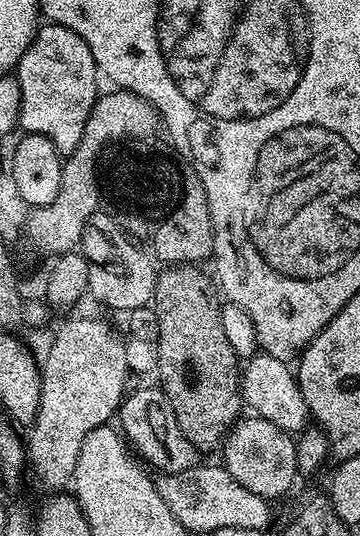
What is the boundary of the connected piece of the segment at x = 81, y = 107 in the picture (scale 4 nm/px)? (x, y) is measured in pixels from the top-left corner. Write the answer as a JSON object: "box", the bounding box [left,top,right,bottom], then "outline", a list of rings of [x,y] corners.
{"box":[17,24,101,155],"outline":[[[44,24],[35,38],[29,43],[25,55],[21,55],[17,66],[17,76],[21,83],[21,115],[19,116],[19,129],[24,134],[36,133],[45,135],[53,147],[57,147],[60,155],[68,155],[77,147],[77,143],[84,134],[86,120],[93,111],[96,98],[101,92],[101,74],[95,66],[93,51],[73,31],[60,25]]]}

